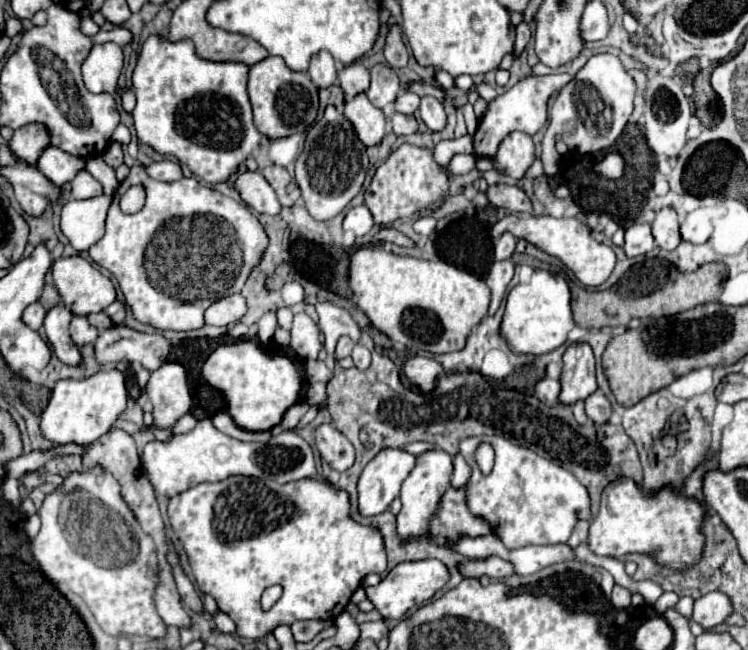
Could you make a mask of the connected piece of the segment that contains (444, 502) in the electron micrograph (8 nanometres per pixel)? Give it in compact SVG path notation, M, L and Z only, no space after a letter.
M448 487L436 507L434 517L430 519L428 541L436 543L436 537L442 535L448 539L448 543L458 543L462 537L484 537L488 533L488 523L470 515L464 489Z

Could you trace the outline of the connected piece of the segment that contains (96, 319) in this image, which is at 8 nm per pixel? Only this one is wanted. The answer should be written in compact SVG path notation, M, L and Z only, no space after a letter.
M90 313L90 315L86 315L86 319L88 319L88 323L94 325L98 331L106 331L106 329L110 329L110 327L114 325L106 313Z

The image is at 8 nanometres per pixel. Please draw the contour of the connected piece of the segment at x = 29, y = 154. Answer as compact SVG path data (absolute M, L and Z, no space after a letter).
M28 123L14 131L10 147L20 159L34 165L42 151L50 147L50 133L42 123Z

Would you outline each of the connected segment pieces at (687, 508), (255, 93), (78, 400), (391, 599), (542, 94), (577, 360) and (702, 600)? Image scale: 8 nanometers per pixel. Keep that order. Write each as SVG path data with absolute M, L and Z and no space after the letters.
M618 479L618 483L610 483L602 493L600 513L590 523L588 547L594 555L606 557L654 551L654 555L658 555L662 563L670 563L670 567L674 567L674 563L678 563L678 567L690 567L690 563L702 555L702 521L704 509L672 487L648 497L632 479Z
M266 57L250 67L248 97L256 129L270 139L306 133L318 115L318 87L314 87L306 73L290 71L282 57Z
M118 369L100 371L86 379L62 379L52 389L48 407L40 415L40 431L54 445L90 445L106 431L110 431L112 423L126 409L126 397L128 393L124 385L124 375Z
M438 559L410 561L396 565L376 587L368 587L366 595L384 619L402 619L412 607L420 607L448 581L448 569Z
M552 73L552 75L546 75L546 77L530 75L530 77L522 79L520 83L516 83L512 89L508 89L504 95L496 97L490 103L484 117L480 119L478 131L474 133L476 155L492 157L494 151L498 149L498 143L512 131L522 131L522 133L528 133L528 135L534 135L536 131L540 131L546 125L548 97L552 95L552 91L562 89L570 81L572 81L572 75L568 75L568 73Z
M574 343L564 351L562 359L562 391L560 391L560 403L572 405L580 399L586 399L592 395L596 385L596 361L592 347L588 343Z
M712 591L694 601L690 621L702 625L704 629L712 629L724 623L730 613L732 613L730 599L726 599L726 595L722 595L720 591Z

